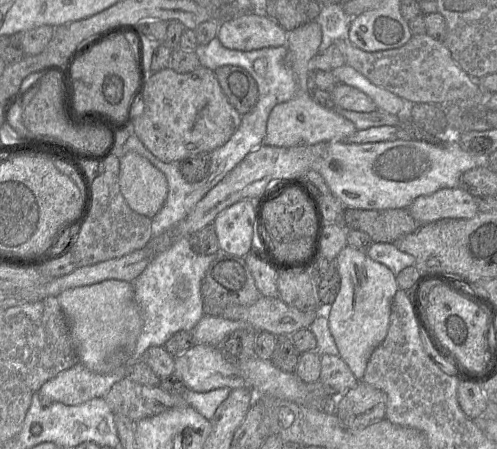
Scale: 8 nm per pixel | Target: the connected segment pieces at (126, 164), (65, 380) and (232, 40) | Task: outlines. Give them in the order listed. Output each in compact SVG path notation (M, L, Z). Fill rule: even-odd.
M128 152L119 160L119 187L126 203L136 213L152 219L168 195L165 175L135 152Z
M78 363L46 381L37 393L54 403L80 405L103 397L116 382L125 377L125 371L126 366L122 365L111 373L97 374Z
M250 11L220 22L217 38L226 48L251 51L286 45L287 31L265 13Z

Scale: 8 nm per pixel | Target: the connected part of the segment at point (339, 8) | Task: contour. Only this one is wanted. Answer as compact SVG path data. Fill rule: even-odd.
M325 4L316 18L322 30L320 51L341 39L348 39L348 31L354 17L347 15L343 4Z

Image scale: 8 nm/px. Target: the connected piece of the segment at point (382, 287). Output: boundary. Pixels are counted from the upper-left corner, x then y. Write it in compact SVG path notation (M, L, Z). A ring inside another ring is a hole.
M349 245L335 259L340 275L340 289L329 308L330 332L339 351L339 357L361 381L373 351L385 339L391 314L392 300L399 287L396 275L386 266L372 260L366 252Z

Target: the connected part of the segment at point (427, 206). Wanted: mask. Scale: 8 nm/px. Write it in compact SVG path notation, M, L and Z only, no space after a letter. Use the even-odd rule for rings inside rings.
M461 187L419 196L407 209L420 226L441 219L471 219L479 212L475 197Z

